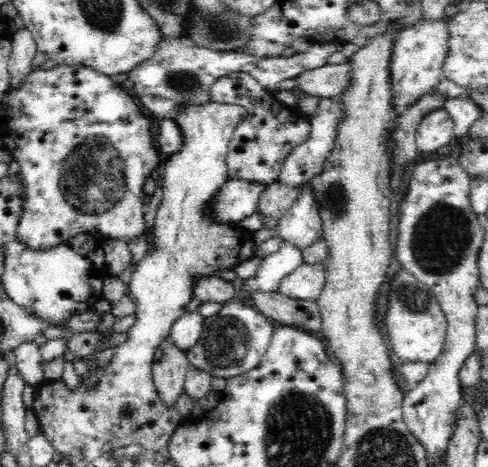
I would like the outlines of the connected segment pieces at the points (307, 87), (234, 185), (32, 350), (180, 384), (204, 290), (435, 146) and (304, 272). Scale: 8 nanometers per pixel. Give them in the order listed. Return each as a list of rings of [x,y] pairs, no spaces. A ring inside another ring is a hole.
[[[346,58],[342,64],[326,63],[306,70],[293,79],[295,86],[309,95],[334,99],[334,96],[340,96],[350,84],[350,74],[352,63]]]
[[[229,180],[220,188],[207,214],[213,222],[236,224],[257,212],[265,184],[253,184],[248,180]]]
[[[34,341],[25,342],[14,350],[16,369],[22,375],[22,381],[34,387],[40,386],[44,380],[43,361],[41,350]]]
[[[170,338],[162,340],[154,352],[152,379],[162,403],[174,407],[185,391],[185,376],[190,368],[187,353],[174,345]]]
[[[204,276],[194,284],[192,298],[204,302],[218,302],[226,304],[237,298],[238,283],[222,279],[216,276]]]
[[[438,108],[426,114],[418,124],[415,134],[419,152],[437,153],[439,148],[446,146],[454,137],[454,123],[447,110]]]
[[[304,264],[282,278],[278,292],[286,296],[317,301],[325,285],[326,264]]]

